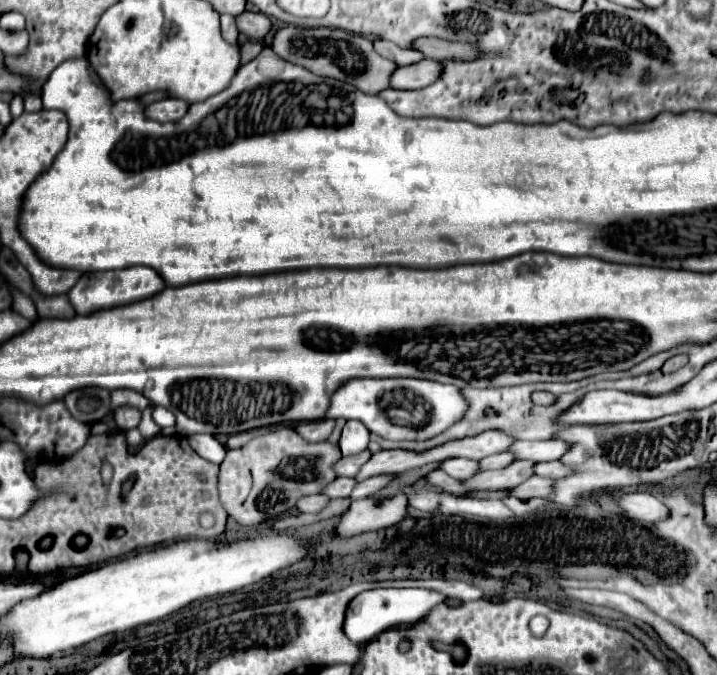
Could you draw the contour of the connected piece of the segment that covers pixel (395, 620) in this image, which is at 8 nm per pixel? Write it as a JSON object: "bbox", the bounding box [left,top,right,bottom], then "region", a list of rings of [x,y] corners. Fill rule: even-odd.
{"bbox":[343,589,445,643],"region":[[[371,589],[363,591],[353,601],[349,601],[345,611],[345,625],[343,633],[355,643],[367,643],[373,637],[377,637],[381,631],[401,625],[401,623],[415,623],[429,615],[429,611],[437,605],[445,603],[445,595],[431,589]]]}

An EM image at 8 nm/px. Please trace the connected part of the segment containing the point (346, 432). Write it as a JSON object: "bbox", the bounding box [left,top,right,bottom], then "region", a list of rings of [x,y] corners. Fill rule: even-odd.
{"bbox":[339,421,369,457],"region":[[[347,421],[339,439],[341,453],[345,457],[357,455],[367,449],[367,443],[369,443],[369,431],[365,429],[365,425],[361,425],[361,421]]]}

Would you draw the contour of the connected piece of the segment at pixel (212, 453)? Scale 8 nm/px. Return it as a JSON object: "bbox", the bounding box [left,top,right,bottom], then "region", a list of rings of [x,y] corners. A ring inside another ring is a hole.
{"bbox":[189,435,225,465],"region":[[[191,435],[189,443],[207,461],[219,465],[225,459],[225,447],[213,435]]]}

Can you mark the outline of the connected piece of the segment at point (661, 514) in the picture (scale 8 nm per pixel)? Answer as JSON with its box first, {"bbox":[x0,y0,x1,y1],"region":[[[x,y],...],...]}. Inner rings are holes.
{"bbox":[619,491,669,523],"region":[[[633,491],[619,497],[621,509],[631,517],[645,523],[661,523],[669,519],[669,509],[647,491]]]}

